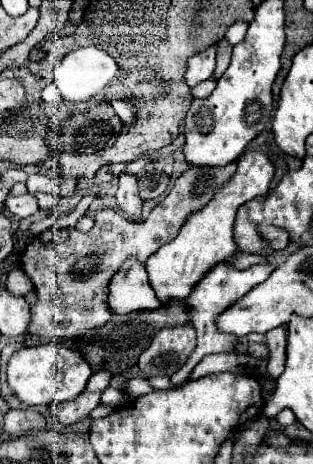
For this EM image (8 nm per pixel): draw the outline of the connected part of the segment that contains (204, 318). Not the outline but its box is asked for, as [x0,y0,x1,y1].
[172,263,272,385]

